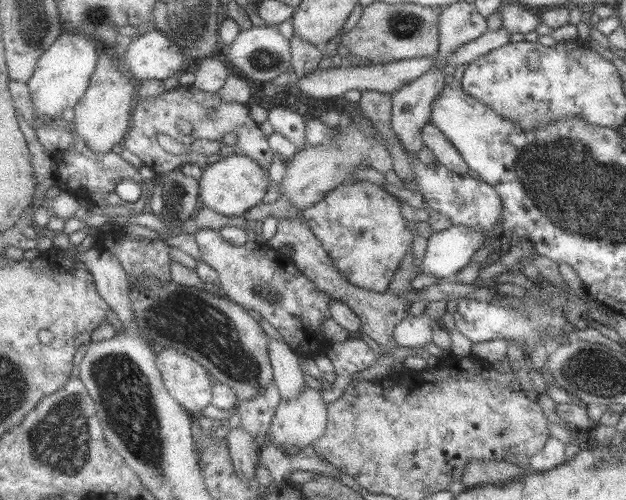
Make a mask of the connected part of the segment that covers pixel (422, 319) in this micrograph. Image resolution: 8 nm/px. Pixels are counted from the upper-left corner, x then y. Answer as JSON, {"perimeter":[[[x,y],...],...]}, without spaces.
{"perimeter":[[[425,312],[403,316],[394,327],[393,337],[397,346],[422,347],[431,341],[433,328],[440,324],[440,320],[431,319]]]}

